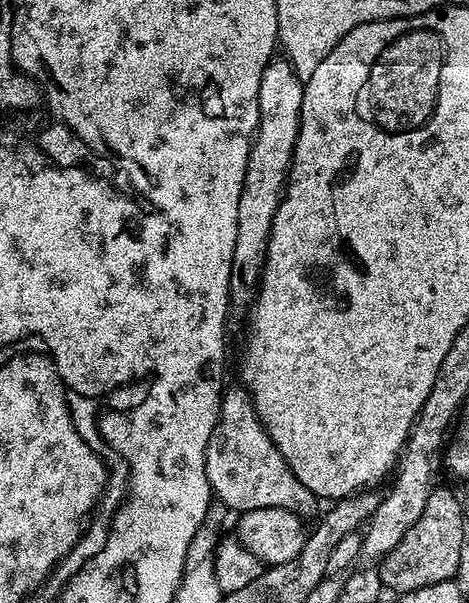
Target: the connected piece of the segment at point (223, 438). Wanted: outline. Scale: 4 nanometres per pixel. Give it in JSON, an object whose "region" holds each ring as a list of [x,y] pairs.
{"region":[[[226,386],[221,397],[221,412],[213,430],[211,441],[205,454],[207,481],[214,496],[224,503],[226,508],[240,513],[260,507],[282,507],[302,517],[319,506],[317,496],[291,473],[283,453],[275,449],[275,441],[261,424],[261,418],[253,404],[253,398],[244,386]]]}

